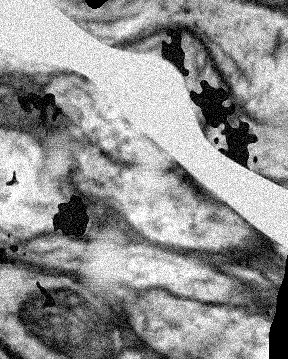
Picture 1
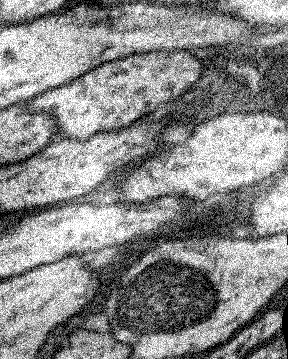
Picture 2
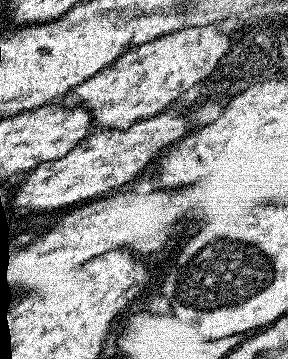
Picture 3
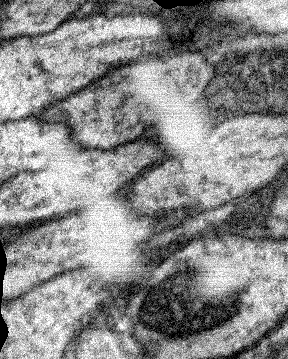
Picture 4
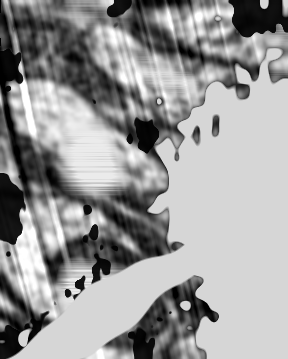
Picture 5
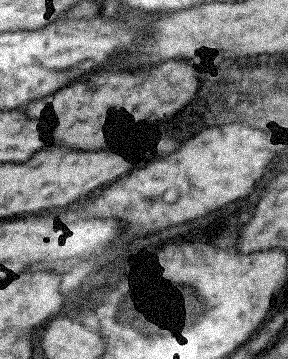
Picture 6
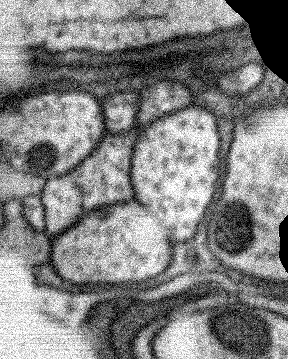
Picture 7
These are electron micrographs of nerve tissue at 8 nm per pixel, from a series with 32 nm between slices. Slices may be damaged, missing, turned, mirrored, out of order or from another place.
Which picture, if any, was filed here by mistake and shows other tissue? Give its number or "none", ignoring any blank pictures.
7

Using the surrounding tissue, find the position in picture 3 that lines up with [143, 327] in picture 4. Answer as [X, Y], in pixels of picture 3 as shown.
[177, 305]

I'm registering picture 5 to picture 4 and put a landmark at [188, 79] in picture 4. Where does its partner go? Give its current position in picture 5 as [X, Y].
[103, 45]

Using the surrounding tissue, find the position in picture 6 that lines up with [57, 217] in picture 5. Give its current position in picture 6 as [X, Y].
[210, 262]

